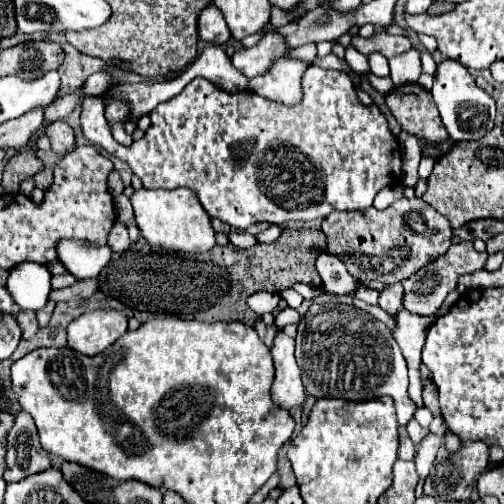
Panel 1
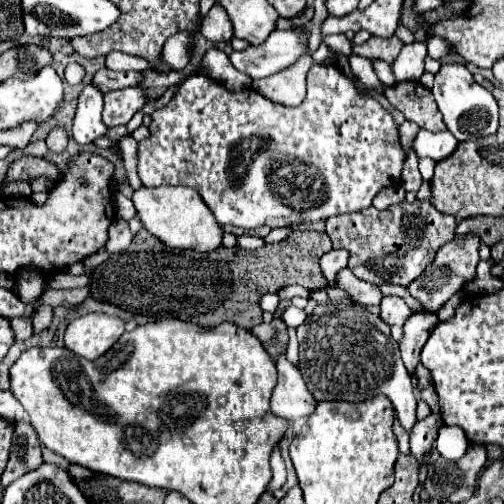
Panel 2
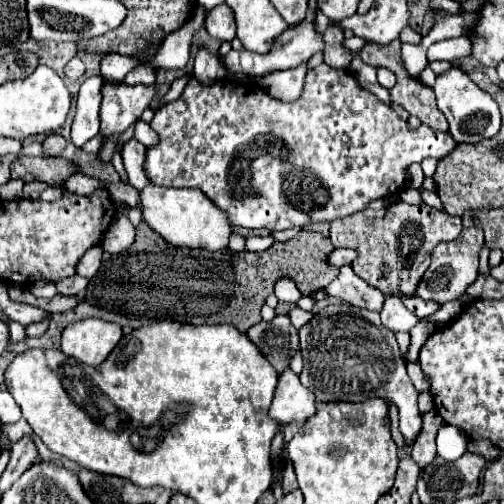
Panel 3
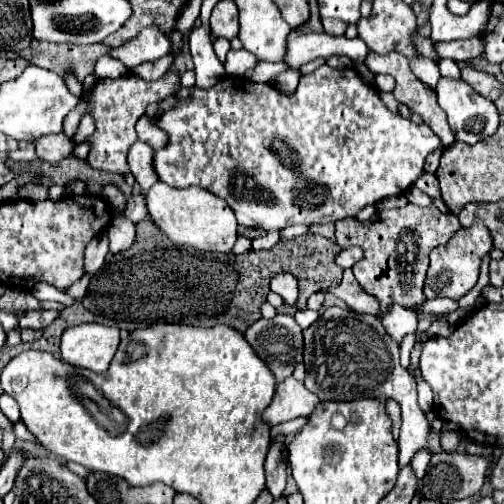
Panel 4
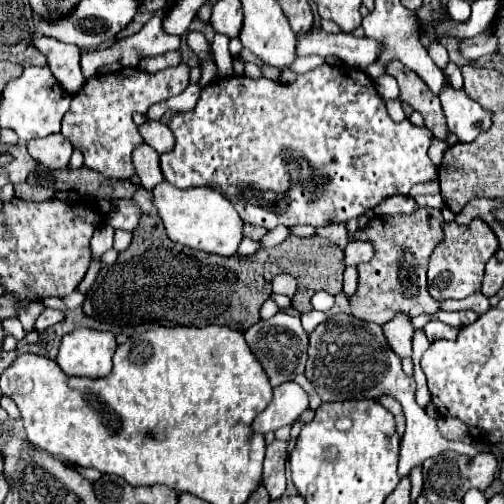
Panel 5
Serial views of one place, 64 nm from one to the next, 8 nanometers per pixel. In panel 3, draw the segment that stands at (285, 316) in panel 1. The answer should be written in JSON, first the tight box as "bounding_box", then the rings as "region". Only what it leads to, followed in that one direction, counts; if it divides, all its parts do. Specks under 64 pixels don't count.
{"bounding_box":[288,306,314,328],"region":[[[294,306],[294,308],[288,312],[288,316],[290,316],[290,320],[292,320],[292,324],[294,324],[296,328],[302,328],[302,326],[306,324],[306,320],[310,320],[310,316],[314,316],[314,314],[312,314],[312,312],[306,312],[306,310],[298,308],[298,306]]]}

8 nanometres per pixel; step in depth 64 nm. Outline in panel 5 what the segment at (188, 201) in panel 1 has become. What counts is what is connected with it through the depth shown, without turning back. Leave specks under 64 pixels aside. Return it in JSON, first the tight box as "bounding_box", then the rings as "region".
{"bounding_box":[152,180,244,256],"region":[[[166,180],[158,184],[152,192],[154,192],[154,204],[158,208],[158,214],[164,222],[170,240],[218,256],[234,256],[238,252],[238,246],[244,238],[244,220],[240,220],[236,208],[228,198],[224,198],[222,192],[202,186],[182,190],[168,184]]]}

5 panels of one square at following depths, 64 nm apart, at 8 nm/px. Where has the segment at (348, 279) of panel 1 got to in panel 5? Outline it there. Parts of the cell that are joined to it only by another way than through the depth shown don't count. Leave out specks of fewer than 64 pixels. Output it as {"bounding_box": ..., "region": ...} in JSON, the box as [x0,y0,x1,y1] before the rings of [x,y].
{"bounding_box":[344,240,374,266],"region":[[[352,240],[344,252],[346,256],[346,266],[358,266],[362,262],[368,262],[372,260],[374,256],[374,248],[372,244],[364,242],[364,240]]]}

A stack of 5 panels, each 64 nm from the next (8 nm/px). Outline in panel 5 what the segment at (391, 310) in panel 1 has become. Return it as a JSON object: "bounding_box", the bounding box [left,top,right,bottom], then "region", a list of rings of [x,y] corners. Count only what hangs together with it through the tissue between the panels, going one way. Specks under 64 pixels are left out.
{"bounding_box":[384,314,412,358],"region":[[[398,314],[394,320],[386,322],[384,326],[384,336],[388,340],[388,346],[396,352],[396,356],[400,358],[412,358],[412,324],[408,316]]]}

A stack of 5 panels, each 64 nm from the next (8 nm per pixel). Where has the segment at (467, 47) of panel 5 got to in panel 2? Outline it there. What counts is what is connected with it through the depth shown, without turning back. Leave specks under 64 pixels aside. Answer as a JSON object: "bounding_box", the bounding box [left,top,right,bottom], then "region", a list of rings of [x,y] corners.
{"bounding_box":[428,38,454,60],"region":[[[430,38],[428,42],[428,56],[432,60],[442,60],[454,52],[454,46],[444,38]]]}

